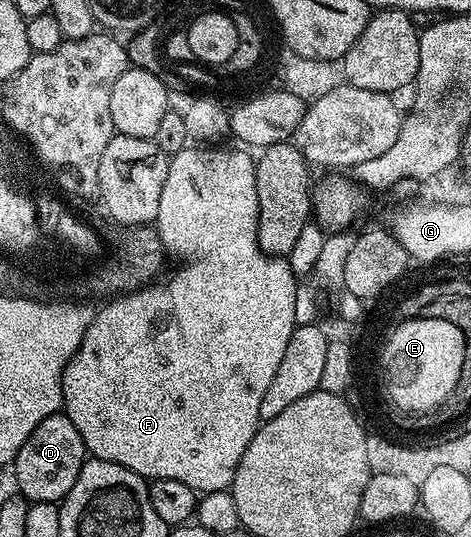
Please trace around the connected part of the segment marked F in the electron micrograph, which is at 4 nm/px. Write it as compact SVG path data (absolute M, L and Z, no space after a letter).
M190 144L170 158L168 180L164 180L164 192L160 192L160 208L156 219L159 240L165 246L167 255L190 258L187 266L182 266L167 282L146 286L127 294L119 294L105 303L103 310L95 313L88 332L80 348L70 358L70 363L62 373L62 410L76 424L76 432L84 440L87 451L95 458L103 458L112 464L120 464L142 478L153 480L180 480L196 492L203 495L217 490L229 491L234 483L234 470L244 456L244 448L252 440L260 425L260 400L284 360L284 351L288 349L288 340L292 340L296 320L296 296L299 283L287 259L282 256L267 256L258 243L258 197L256 196L255 159L240 150L213 150L210 144Z

